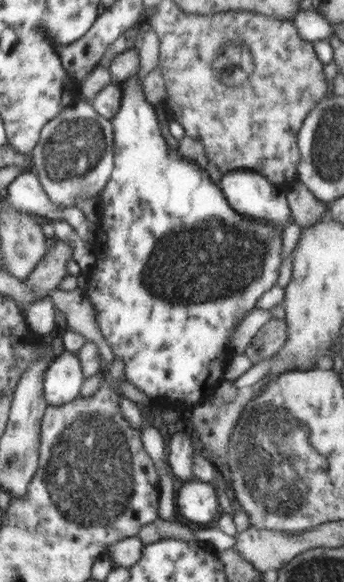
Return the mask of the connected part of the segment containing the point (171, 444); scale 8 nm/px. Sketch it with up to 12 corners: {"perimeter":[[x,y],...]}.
{"perimeter":[[188,432],[174,433],[166,463],[181,483],[190,478],[192,442]]}

